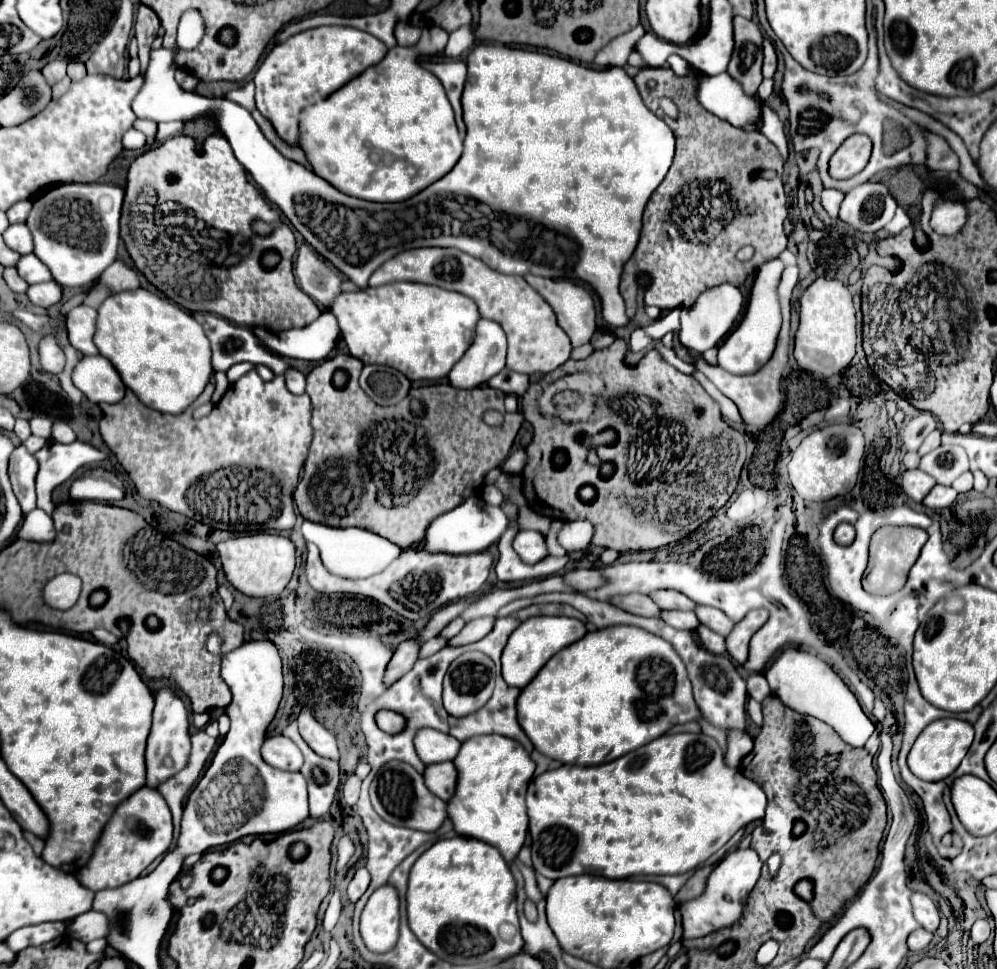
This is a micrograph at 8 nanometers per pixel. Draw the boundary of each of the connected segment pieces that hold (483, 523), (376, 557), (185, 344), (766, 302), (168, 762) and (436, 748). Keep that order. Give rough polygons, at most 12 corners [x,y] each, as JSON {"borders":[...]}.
{"borders":[[[469,497],[434,517],[428,553],[482,553],[506,531],[500,506]],[[312,521],[302,535],[334,575],[364,579],[402,549],[366,529]],[[145,288],[108,297],[94,343],[160,413],[212,381],[202,325]],[[782,259],[758,269],[746,313],[718,347],[718,365],[750,375],[782,327]],[[160,687],[146,747],[146,785],[186,767],[190,713]],[[420,729],[414,739],[426,763],[454,761],[460,741],[436,729]]]}

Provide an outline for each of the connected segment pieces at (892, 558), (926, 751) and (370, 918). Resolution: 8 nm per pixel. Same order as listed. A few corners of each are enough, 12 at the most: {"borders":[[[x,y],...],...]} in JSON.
{"borders":[[[880,527],[872,535],[862,587],[902,589],[928,533]],[[962,719],[930,723],[908,765],[924,781],[952,775],[974,739]],[[394,885],[378,887],[360,917],[374,953],[398,941],[400,899]]]}

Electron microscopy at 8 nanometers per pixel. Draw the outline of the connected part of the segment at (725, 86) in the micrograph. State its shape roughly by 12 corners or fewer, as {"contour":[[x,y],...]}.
{"contour":[[728,73],[700,75],[697,97],[738,129],[758,123],[762,101]]}

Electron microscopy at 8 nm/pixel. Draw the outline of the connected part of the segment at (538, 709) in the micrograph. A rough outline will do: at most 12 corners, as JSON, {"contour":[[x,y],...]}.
{"contour":[[634,625],[560,649],[518,697],[536,749],[602,765],[696,719]]}

